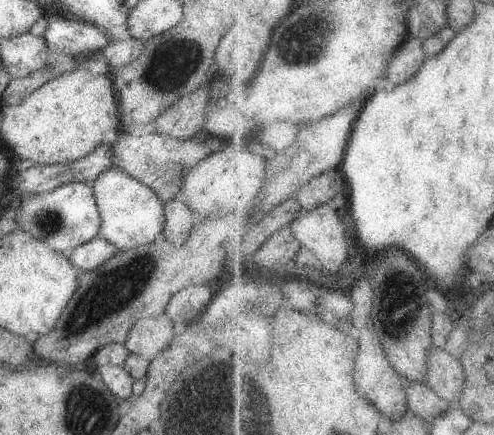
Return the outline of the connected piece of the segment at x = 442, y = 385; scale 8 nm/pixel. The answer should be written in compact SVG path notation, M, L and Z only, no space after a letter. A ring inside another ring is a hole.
M430 348L430 378L428 384L452 403L463 399L468 372L461 359L445 348Z

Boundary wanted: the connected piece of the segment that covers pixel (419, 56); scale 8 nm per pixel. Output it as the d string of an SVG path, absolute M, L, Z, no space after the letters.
M414 36L408 37L408 42L398 50L396 58L390 60L388 66L388 79L391 87L400 86L410 82L420 74L428 60L428 54L425 48L425 41Z

